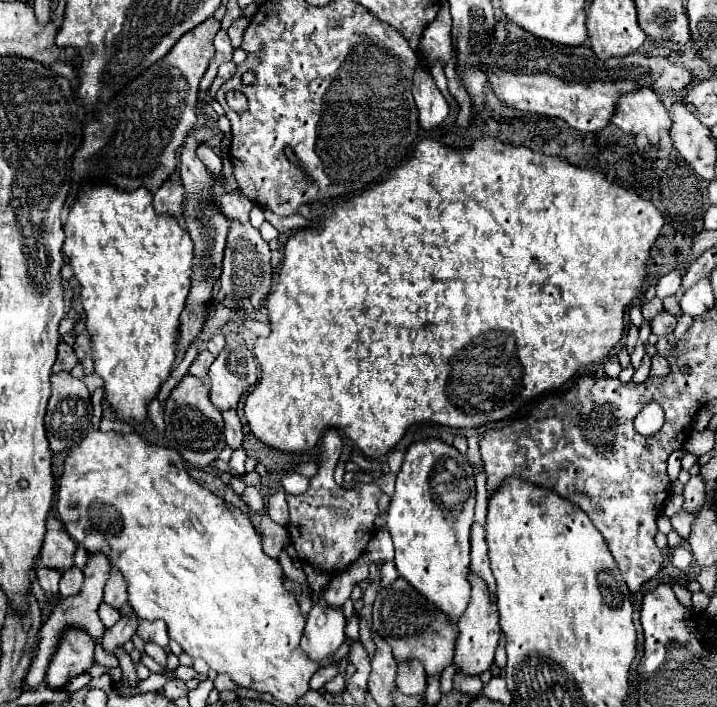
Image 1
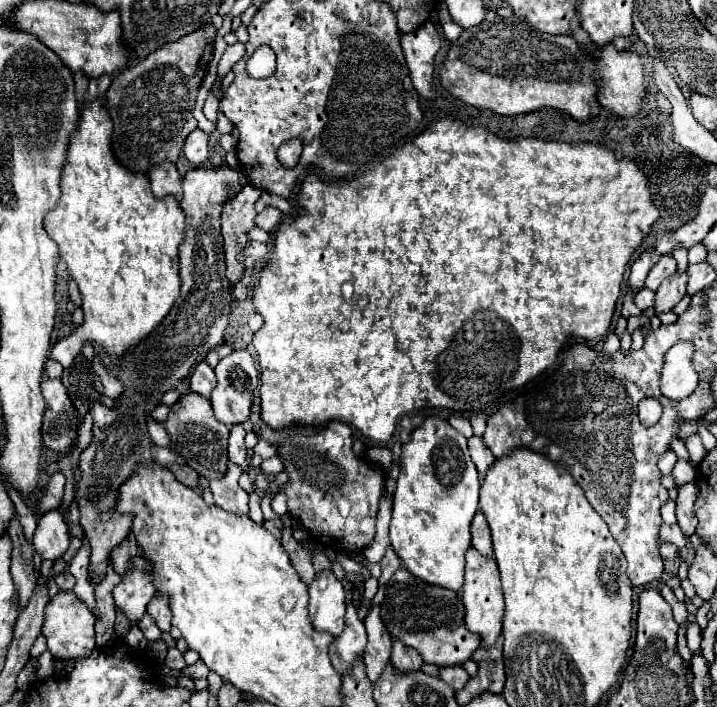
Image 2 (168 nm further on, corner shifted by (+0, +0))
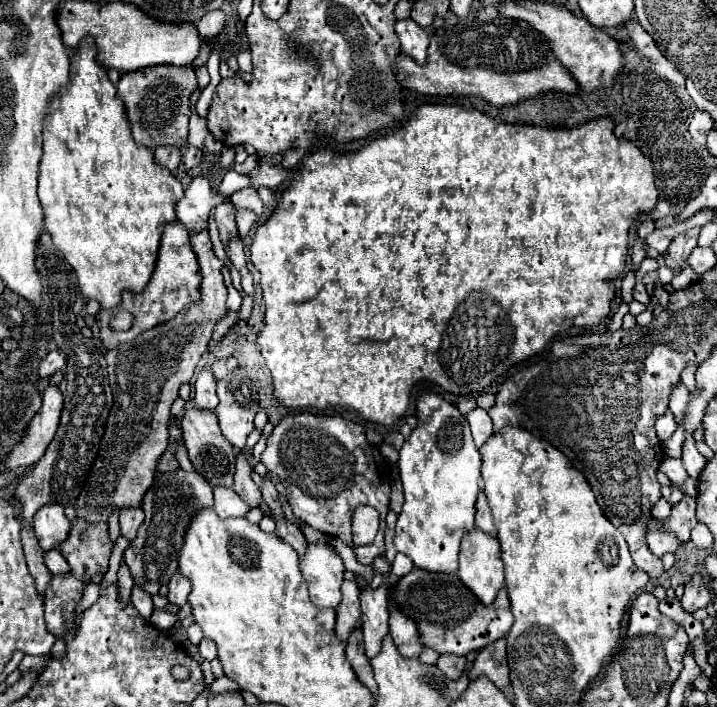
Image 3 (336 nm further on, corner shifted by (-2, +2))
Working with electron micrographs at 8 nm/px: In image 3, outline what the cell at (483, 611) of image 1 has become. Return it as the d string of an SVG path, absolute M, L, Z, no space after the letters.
M474 527L462 537L458 561L458 577L462 583L478 595L482 603L492 603L496 593L505 586L498 539Z

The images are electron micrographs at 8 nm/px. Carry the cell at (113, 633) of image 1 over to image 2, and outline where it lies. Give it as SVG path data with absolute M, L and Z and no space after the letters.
M138 555L138 565L134 565L134 573L130 573L130 577L126 577L126 581L122 581L112 591L116 605L130 619L130 623L138 623L144 617L146 605L154 597L154 585L150 583L150 575L144 573L144 567L146 561Z

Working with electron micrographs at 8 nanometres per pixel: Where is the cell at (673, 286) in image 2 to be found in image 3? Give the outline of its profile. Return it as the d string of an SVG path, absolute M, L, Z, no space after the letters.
M690 229L690 231L680 233L680 235L676 235L676 237L672 239L672 243L670 243L670 247L668 247L670 253L668 253L668 257L666 257L666 265L668 265L670 269L674 269L676 263L680 263L680 265L684 267L686 257L688 257L690 251L696 247L698 233L700 233L700 229Z

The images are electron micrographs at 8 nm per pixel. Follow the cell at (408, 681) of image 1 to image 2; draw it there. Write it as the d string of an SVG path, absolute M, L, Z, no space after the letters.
M394 641L394 647L392 647L392 665L400 673L418 671L422 667L422 657L418 657L418 653L414 649L402 645L400 641Z

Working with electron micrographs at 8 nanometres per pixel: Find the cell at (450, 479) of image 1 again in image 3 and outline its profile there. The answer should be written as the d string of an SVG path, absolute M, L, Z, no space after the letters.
M420 391L416 399L418 411L418 425L406 443L400 449L398 469L404 483L404 509L396 523L394 547L408 555L416 567L432 571L432 573L456 573L458 569L458 551L460 539L466 531L474 527L474 513L476 513L476 495L480 489L480 453L472 441L468 419L458 411L456 405L448 403L434 391Z

